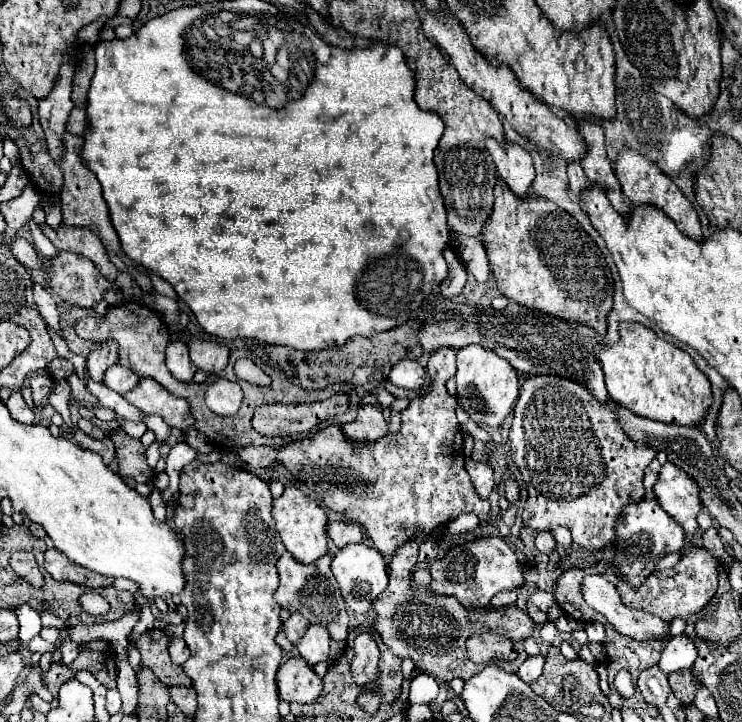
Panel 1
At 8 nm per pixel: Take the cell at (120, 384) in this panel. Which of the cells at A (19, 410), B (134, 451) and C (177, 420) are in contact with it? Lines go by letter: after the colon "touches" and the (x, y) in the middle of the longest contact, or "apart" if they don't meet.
A: apart
B: apart
C: touches (132, 388)

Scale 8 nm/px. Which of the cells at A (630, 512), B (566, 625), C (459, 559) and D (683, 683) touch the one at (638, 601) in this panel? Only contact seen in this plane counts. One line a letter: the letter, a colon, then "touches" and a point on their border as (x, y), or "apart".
A: touches (641, 584)
B: apart
C: apart
D: apart

